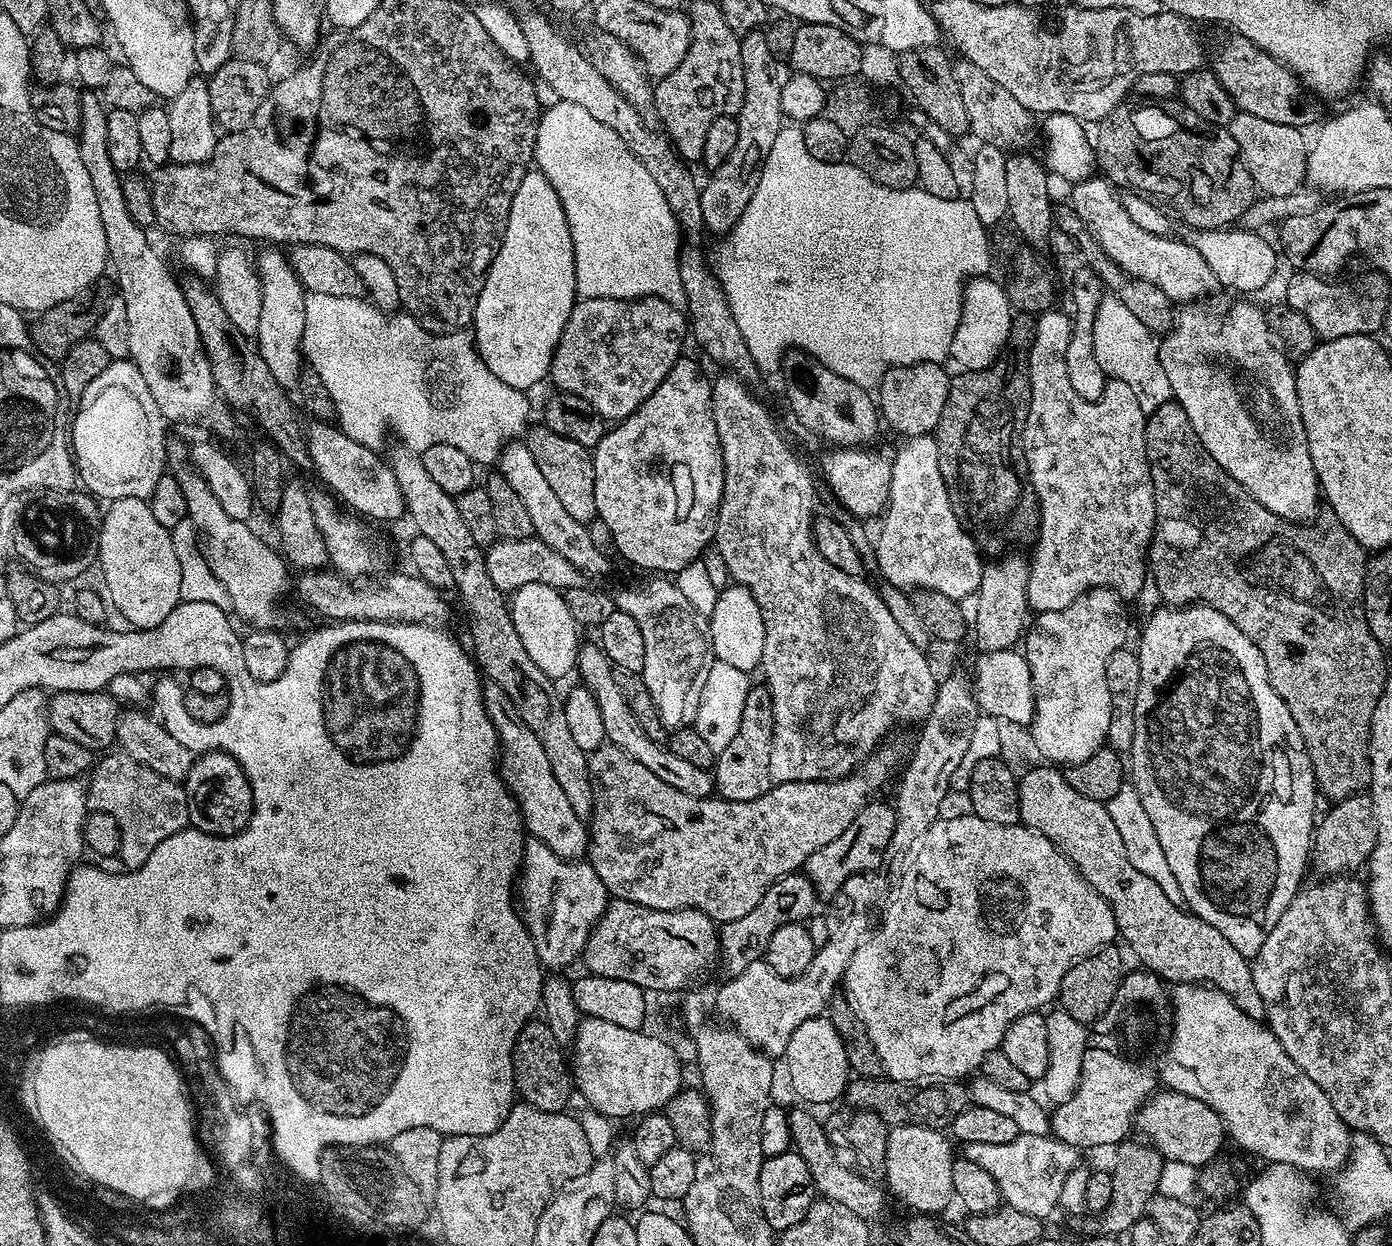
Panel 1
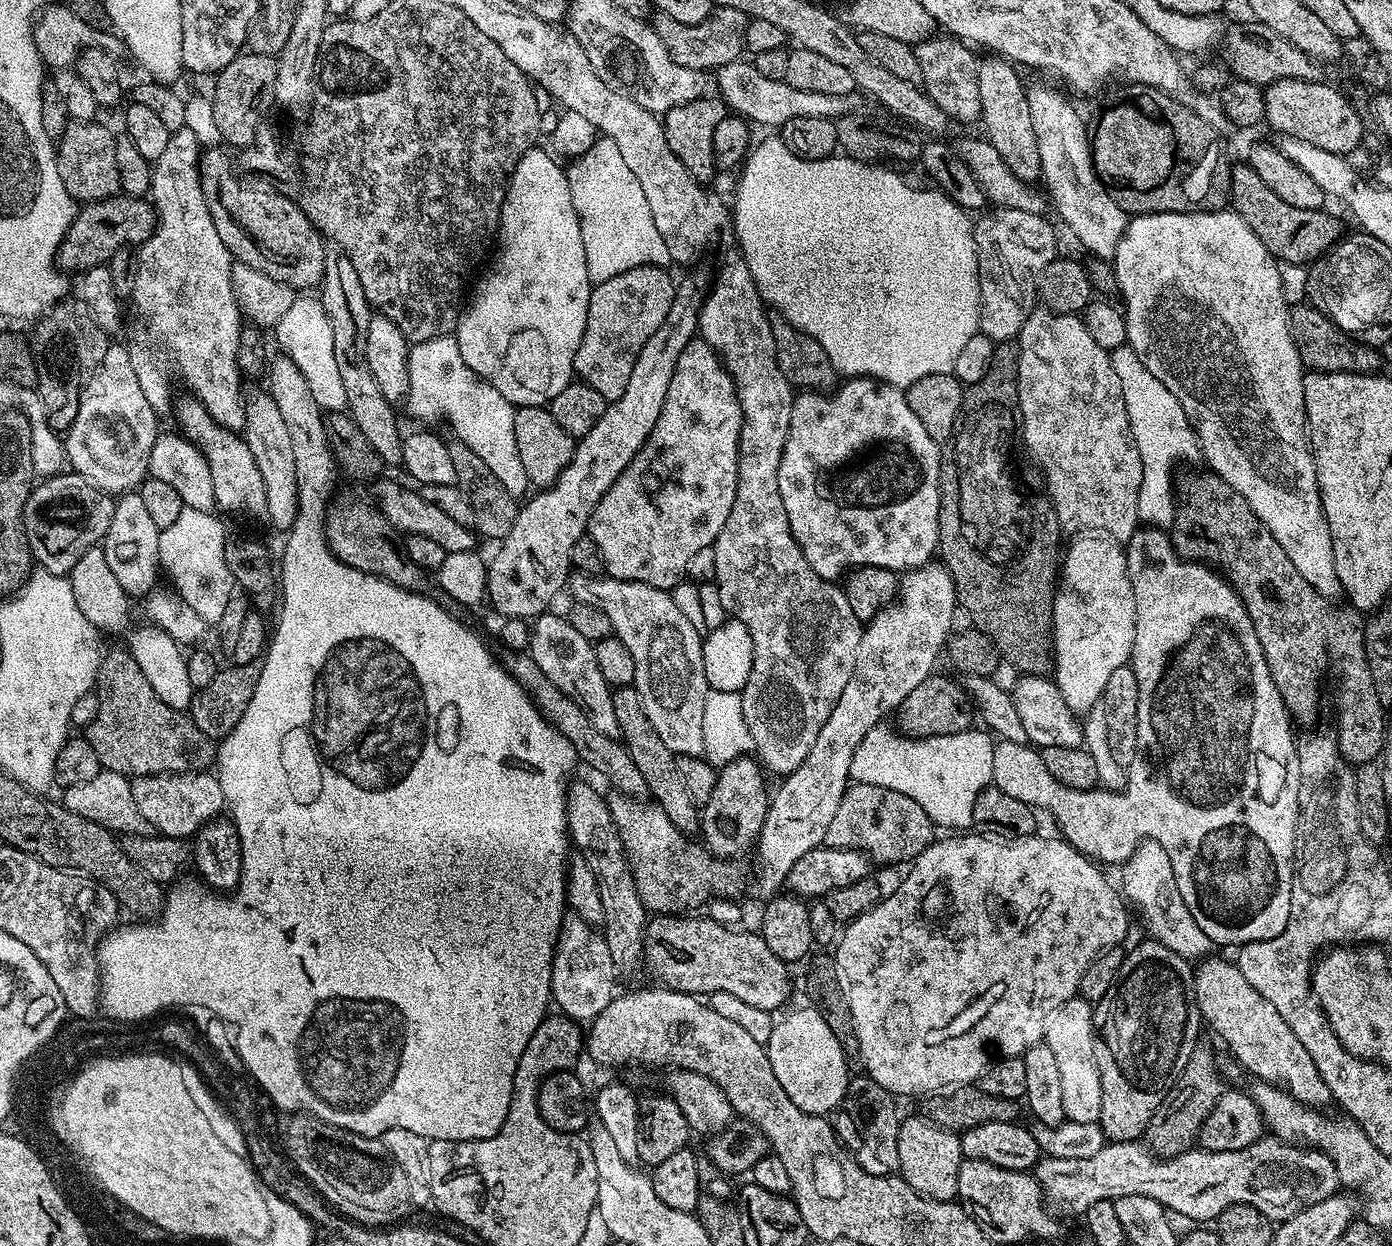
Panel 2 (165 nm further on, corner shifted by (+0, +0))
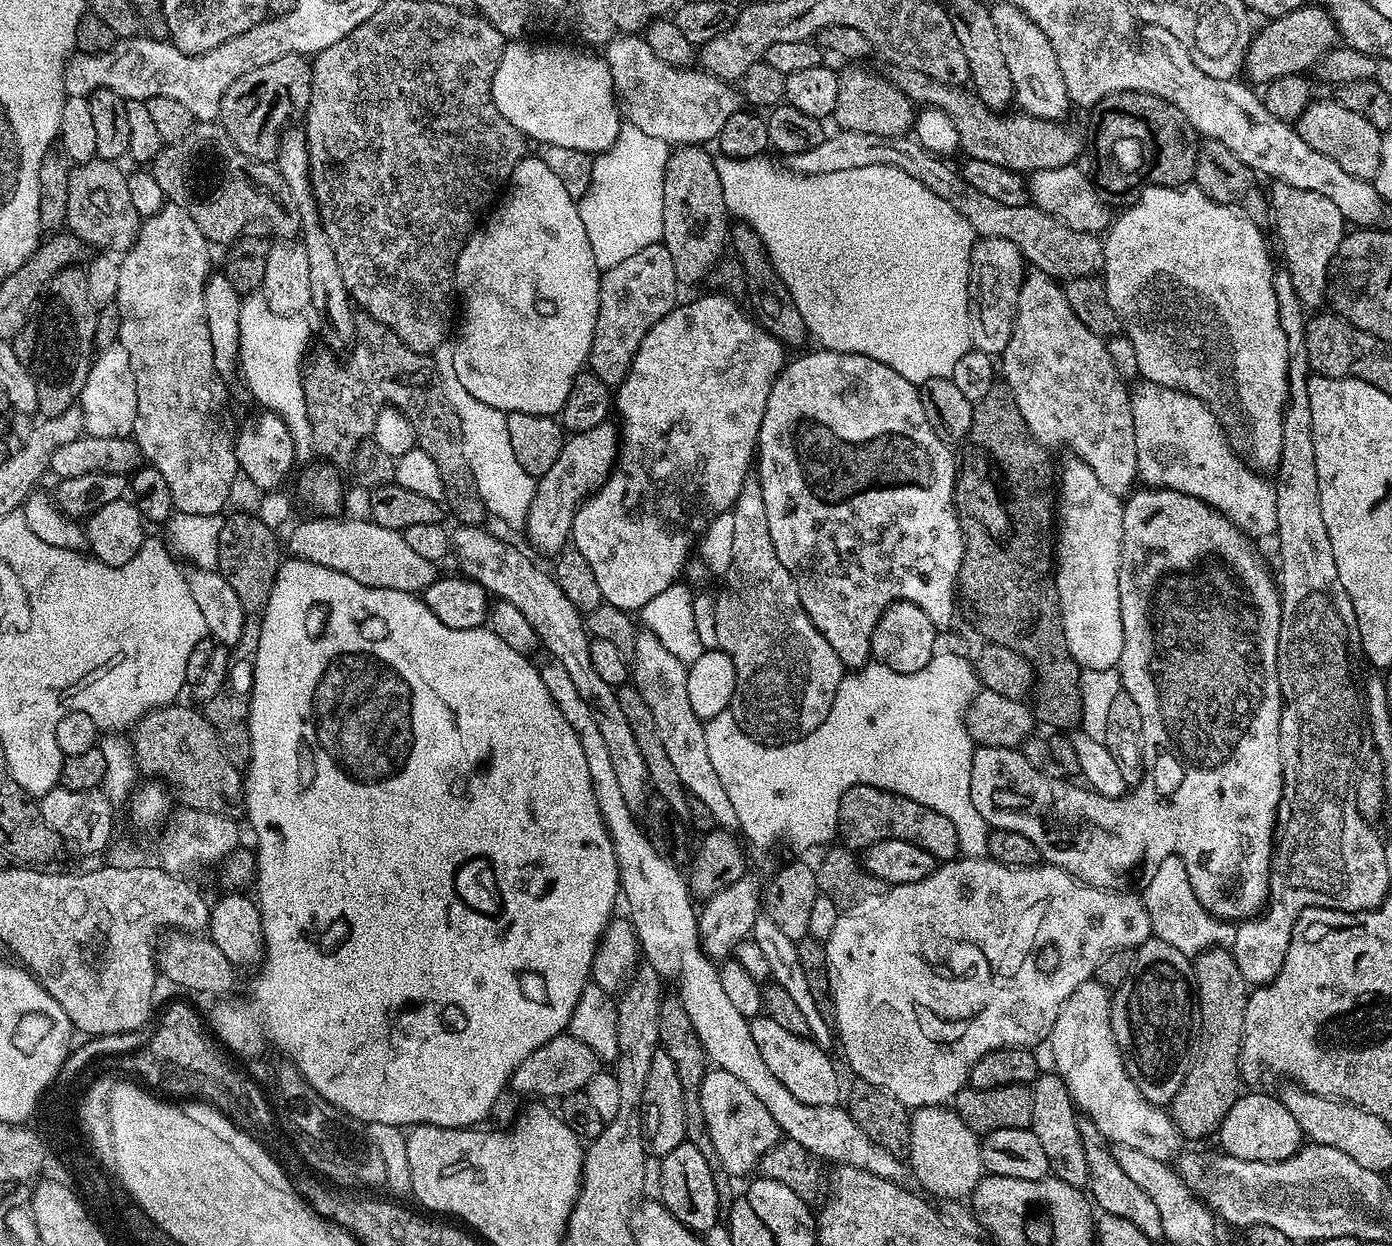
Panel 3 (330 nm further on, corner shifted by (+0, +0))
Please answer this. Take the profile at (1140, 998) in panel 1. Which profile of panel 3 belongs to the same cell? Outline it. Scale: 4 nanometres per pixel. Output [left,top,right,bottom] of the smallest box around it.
[1111,938,1200,1106]

